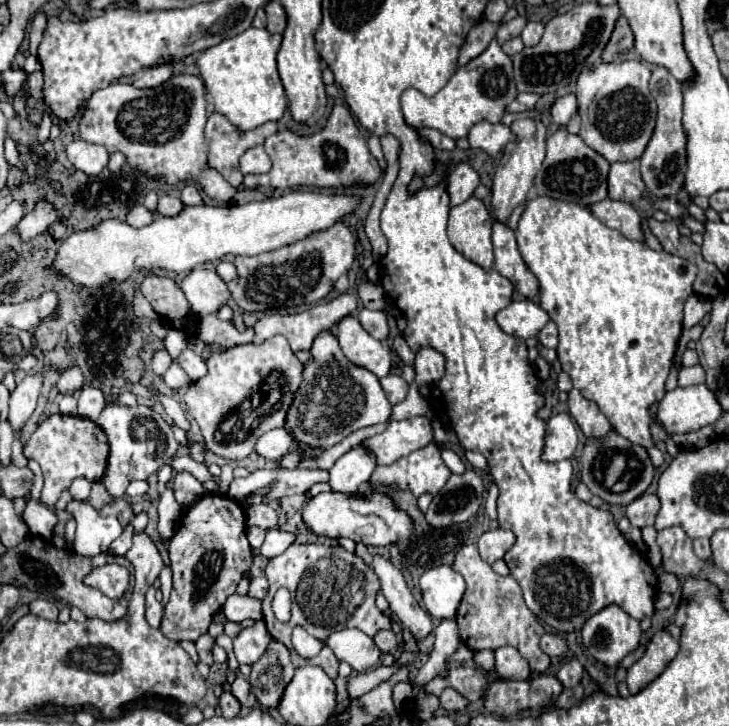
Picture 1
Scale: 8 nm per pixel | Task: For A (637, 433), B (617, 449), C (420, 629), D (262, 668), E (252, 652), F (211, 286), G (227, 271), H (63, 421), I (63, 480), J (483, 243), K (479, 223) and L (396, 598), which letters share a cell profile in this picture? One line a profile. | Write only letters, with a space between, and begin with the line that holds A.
A
B
C L
D
E
F
G
H I
J K

